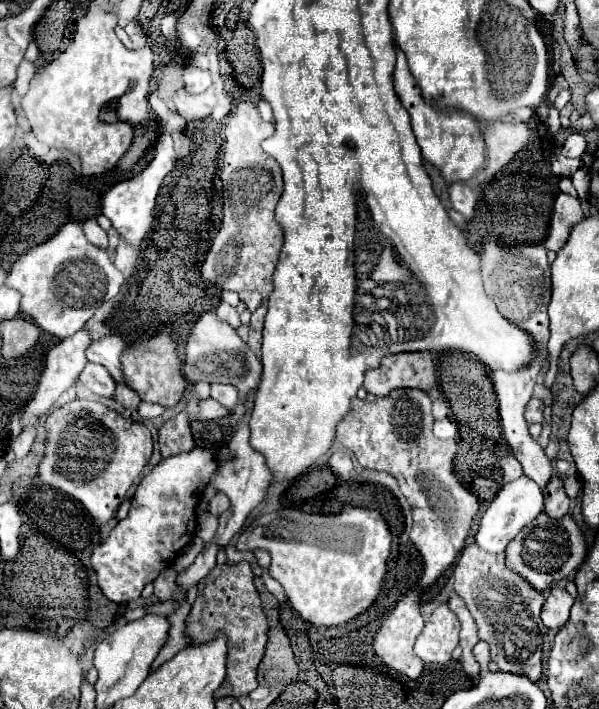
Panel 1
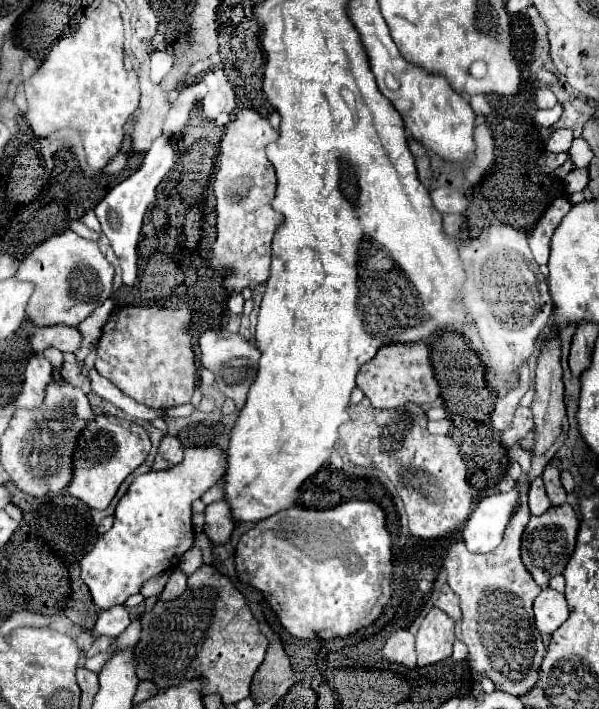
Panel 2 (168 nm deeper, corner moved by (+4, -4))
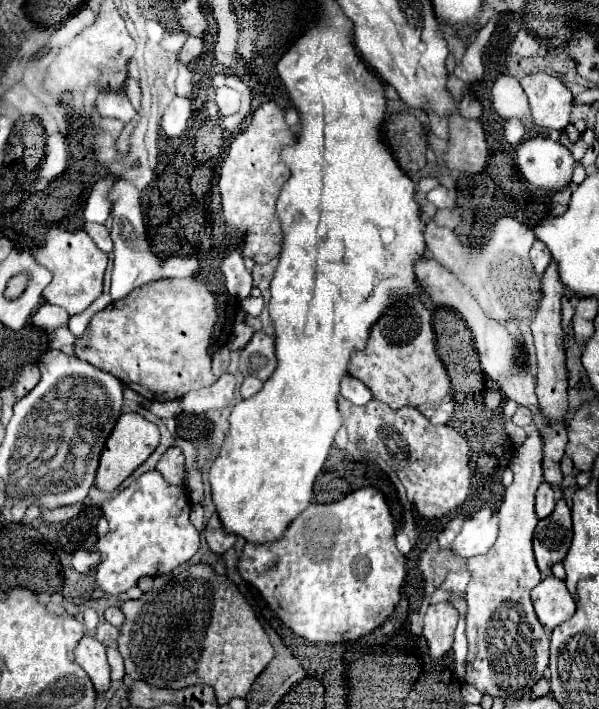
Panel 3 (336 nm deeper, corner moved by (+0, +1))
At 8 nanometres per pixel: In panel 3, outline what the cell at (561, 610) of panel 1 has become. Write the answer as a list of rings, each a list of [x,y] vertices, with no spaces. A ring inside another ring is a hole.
[[[552,574],[532,590],[532,602],[538,620],[548,630],[554,630],[558,624],[566,622],[576,610],[574,598],[570,596],[564,580],[554,578]]]

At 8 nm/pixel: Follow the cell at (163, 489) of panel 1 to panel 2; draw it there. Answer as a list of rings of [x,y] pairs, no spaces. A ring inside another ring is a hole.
[[[220,445],[190,447],[182,463],[168,471],[148,471],[132,481],[128,493],[116,505],[112,529],[100,535],[80,563],[82,579],[98,607],[124,605],[130,595],[140,591],[144,581],[172,571],[180,563],[182,555],[194,545],[190,505],[216,485],[224,477],[224,471],[226,455]]]

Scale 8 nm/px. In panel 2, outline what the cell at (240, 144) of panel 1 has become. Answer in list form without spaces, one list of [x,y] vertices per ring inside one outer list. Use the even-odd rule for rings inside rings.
[[[240,109],[220,141],[214,171],[216,237],[212,241],[210,265],[228,271],[222,283],[230,295],[240,293],[244,287],[254,289],[270,273],[272,237],[282,217],[270,205],[276,191],[276,173],[266,157],[266,145],[278,139],[280,120],[276,111],[266,117],[254,109]]]

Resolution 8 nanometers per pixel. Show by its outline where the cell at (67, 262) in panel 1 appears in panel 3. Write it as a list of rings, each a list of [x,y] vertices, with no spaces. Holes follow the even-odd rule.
[[[50,228],[46,234],[46,240],[44,240],[44,246],[34,250],[32,258],[40,266],[44,266],[52,272],[52,282],[42,292],[44,302],[62,306],[70,316],[84,312],[102,294],[108,254],[102,252],[92,242],[92,238],[86,234],[86,230],[70,232],[70,230],[62,230],[62,228]]]

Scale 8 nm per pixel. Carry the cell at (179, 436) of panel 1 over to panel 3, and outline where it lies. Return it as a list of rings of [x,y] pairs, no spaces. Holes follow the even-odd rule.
[[[170,446],[162,454],[156,470],[160,474],[164,474],[164,478],[170,484],[182,484],[182,480],[184,480],[184,454],[182,454],[182,450],[178,446]]]

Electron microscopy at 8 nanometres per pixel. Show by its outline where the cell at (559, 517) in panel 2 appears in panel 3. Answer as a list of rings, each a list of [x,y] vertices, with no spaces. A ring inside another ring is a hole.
[[[564,498],[556,500],[556,508],[550,516],[538,520],[534,530],[534,556],[540,572],[546,576],[550,568],[562,562],[568,554],[572,540],[572,514]]]

